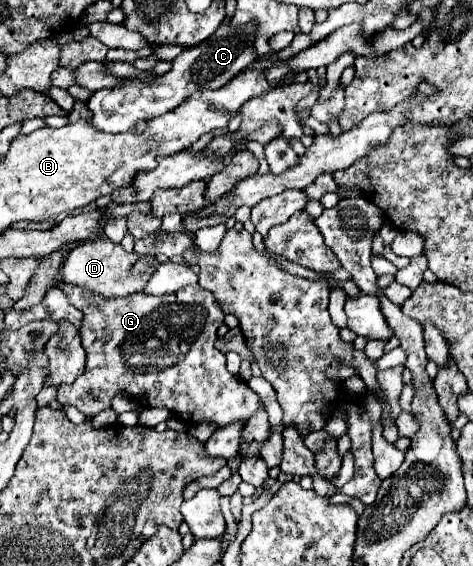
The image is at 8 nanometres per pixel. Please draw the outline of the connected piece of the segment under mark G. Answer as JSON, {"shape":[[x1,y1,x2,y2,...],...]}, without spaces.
{"shape":[[60,284,68,300,84,312,84,322,80,328,82,346,86,350,86,370,70,386,60,386,56,400,60,404,70,404,78,408,88,420,110,408,110,402,118,394,132,394,134,400,144,406,162,406,172,414,180,414,186,424,214,424,218,430,236,422,248,422,260,408,264,408,260,396,248,388,236,376,226,370,226,358,214,348,216,330,224,322,224,312,216,304,210,292,204,292,198,284,184,288,172,296,148,296,144,292,130,294,116,300,92,300,92,296,82,296,84,290]]}

